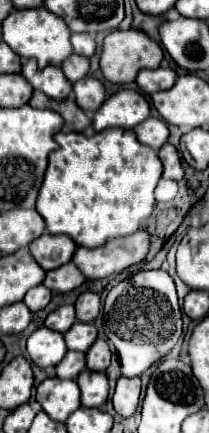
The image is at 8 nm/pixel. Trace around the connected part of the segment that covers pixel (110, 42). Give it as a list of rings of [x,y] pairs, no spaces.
[[[113,31],[103,41],[101,71],[111,83],[133,83],[139,69],[155,69],[163,59],[163,49],[143,31]]]

